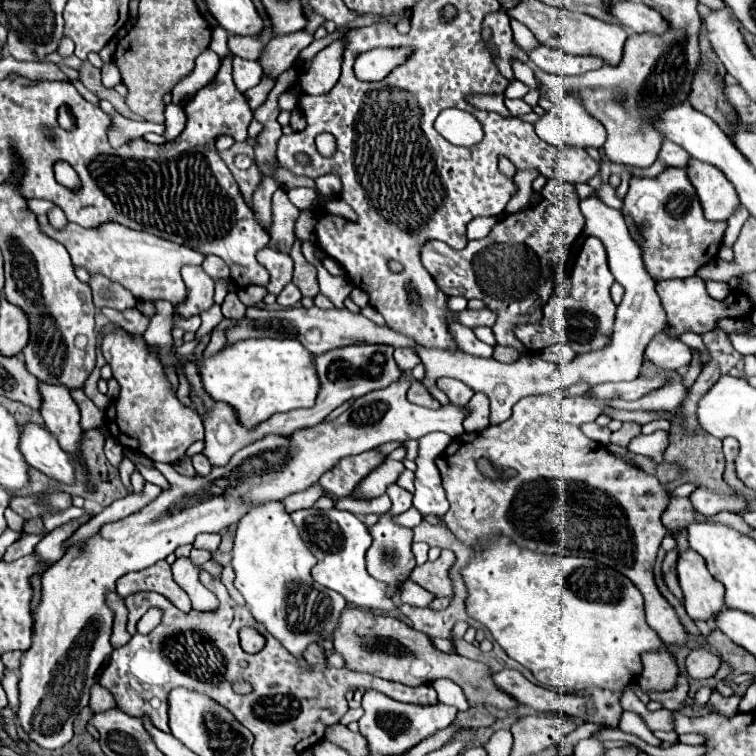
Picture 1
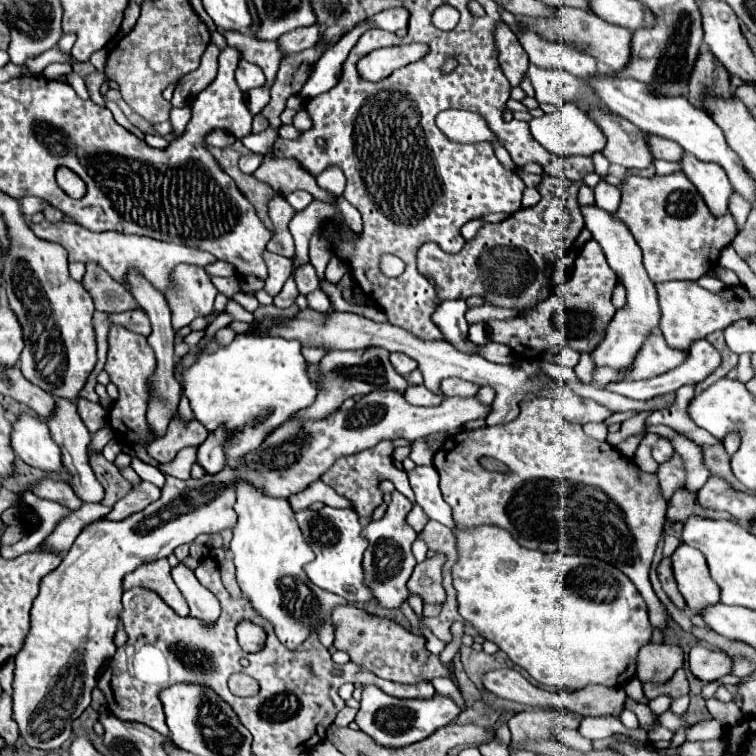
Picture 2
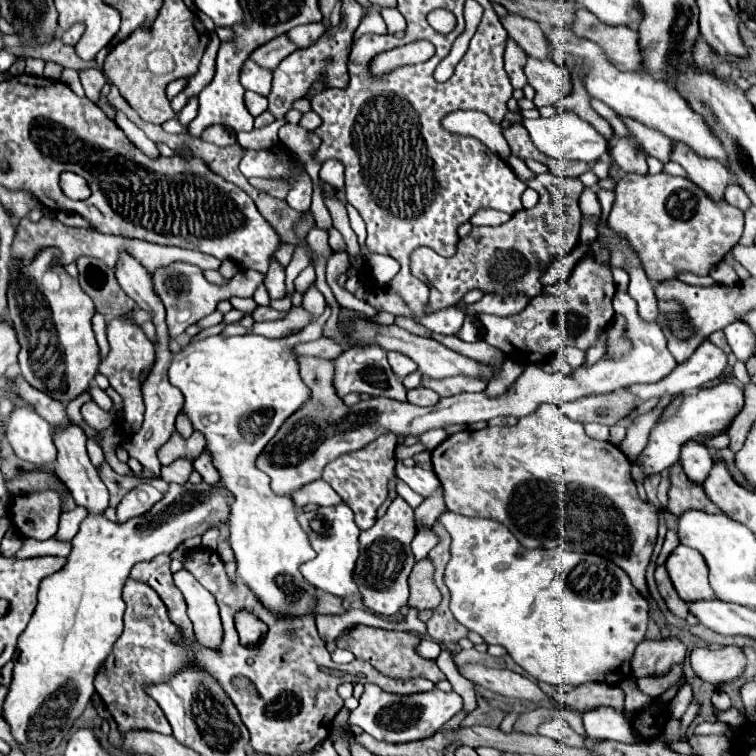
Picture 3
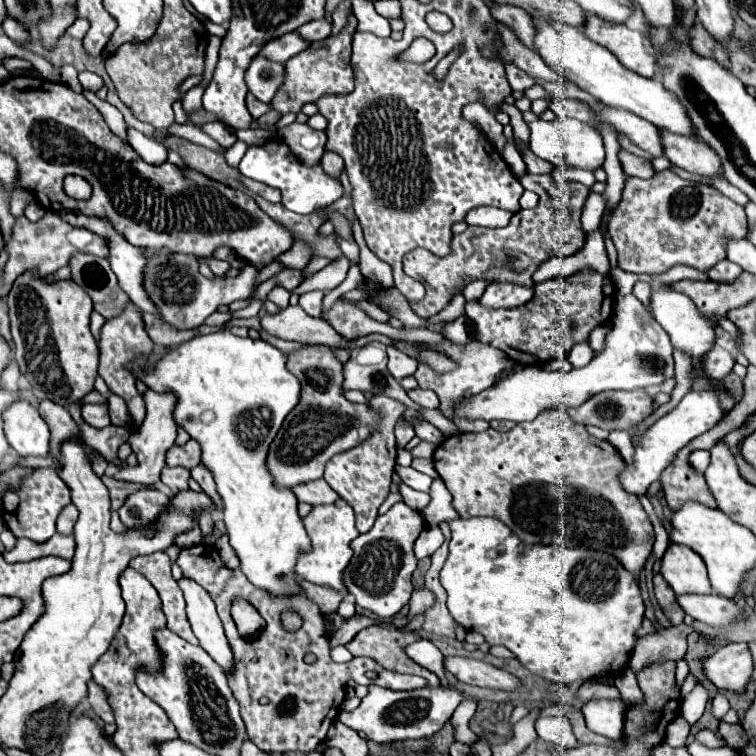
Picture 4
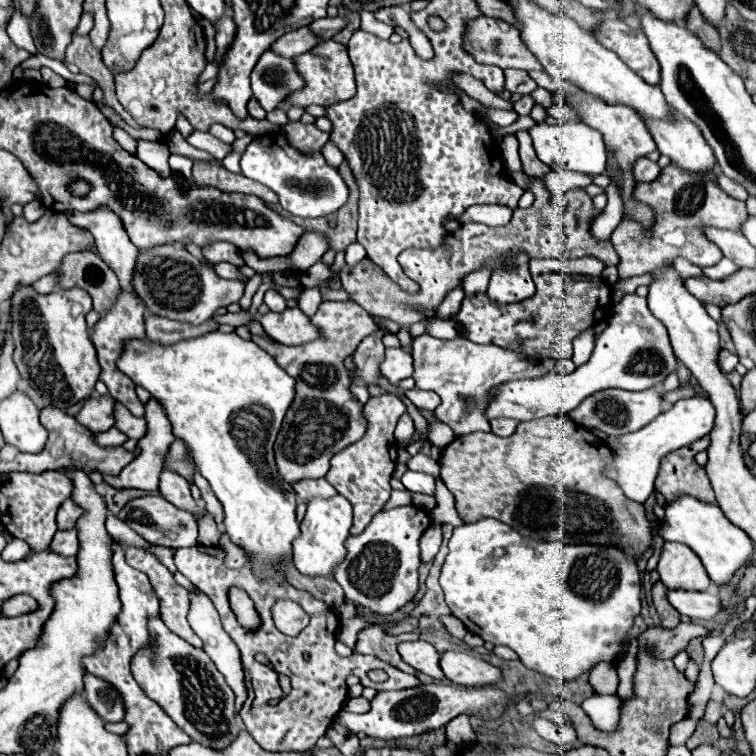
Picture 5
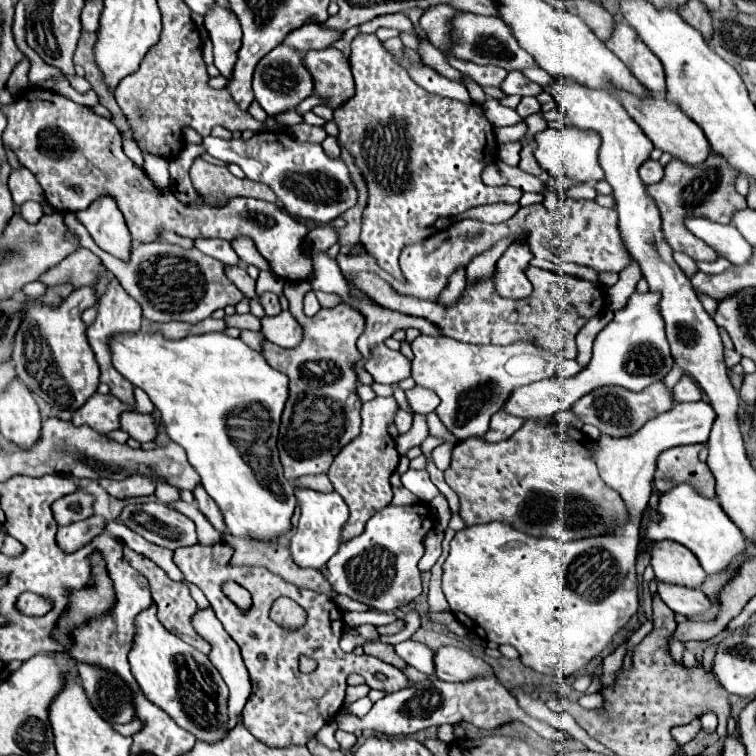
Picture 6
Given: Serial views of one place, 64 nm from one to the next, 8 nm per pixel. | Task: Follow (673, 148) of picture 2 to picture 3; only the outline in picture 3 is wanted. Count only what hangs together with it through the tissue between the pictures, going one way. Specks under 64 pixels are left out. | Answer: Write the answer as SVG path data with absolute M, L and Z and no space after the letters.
M620 116L620 120L626 124L630 134L638 140L638 144L642 146L648 156L653 156L664 163L670 161L672 140L668 140L662 132L648 128L644 124L636 126L636 120L632 120L628 116Z

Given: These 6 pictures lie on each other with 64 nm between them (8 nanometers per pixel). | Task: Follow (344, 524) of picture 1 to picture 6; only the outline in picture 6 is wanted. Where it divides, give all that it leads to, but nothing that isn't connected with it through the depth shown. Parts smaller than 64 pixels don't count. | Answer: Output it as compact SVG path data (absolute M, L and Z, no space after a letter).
M296 488L294 496L300 504L300 526L294 528L290 536L290 554L294 562L302 568L322 568L336 554L340 546L340 528L348 520L348 506L336 492L316 492L310 488Z

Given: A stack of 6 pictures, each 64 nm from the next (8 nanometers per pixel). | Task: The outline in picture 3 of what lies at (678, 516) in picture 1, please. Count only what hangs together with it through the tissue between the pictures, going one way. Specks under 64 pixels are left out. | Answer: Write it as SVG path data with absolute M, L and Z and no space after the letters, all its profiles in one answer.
M676 462L670 468L670 490L668 490L668 510L676 516L688 508L700 508L704 512L720 512L716 504L712 504L702 488L702 484L694 484L682 470L682 464Z

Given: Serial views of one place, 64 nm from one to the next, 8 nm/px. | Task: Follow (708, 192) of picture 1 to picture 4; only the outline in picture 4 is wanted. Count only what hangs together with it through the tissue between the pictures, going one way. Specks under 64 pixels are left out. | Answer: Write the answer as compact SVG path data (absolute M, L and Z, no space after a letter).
M660 130L660 138L662 138L664 156L668 156L672 166L684 168L704 178L722 174L720 158L694 132L682 136L682 134L672 134L668 130Z

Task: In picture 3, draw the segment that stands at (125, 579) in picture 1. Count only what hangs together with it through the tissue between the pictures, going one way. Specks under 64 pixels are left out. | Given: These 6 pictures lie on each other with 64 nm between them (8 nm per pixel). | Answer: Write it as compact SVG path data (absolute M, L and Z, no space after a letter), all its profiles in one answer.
M160 554L148 562L138 562L138 564L134 564L130 576L134 580L146 582L148 586L152 586L158 592L158 596L162 598L162 602L166 604L166 608L170 612L172 624L182 632L184 638L192 640L192 636L194 636L192 622L186 616L186 604L184 604L182 592L176 588L174 580L172 580L170 556Z

